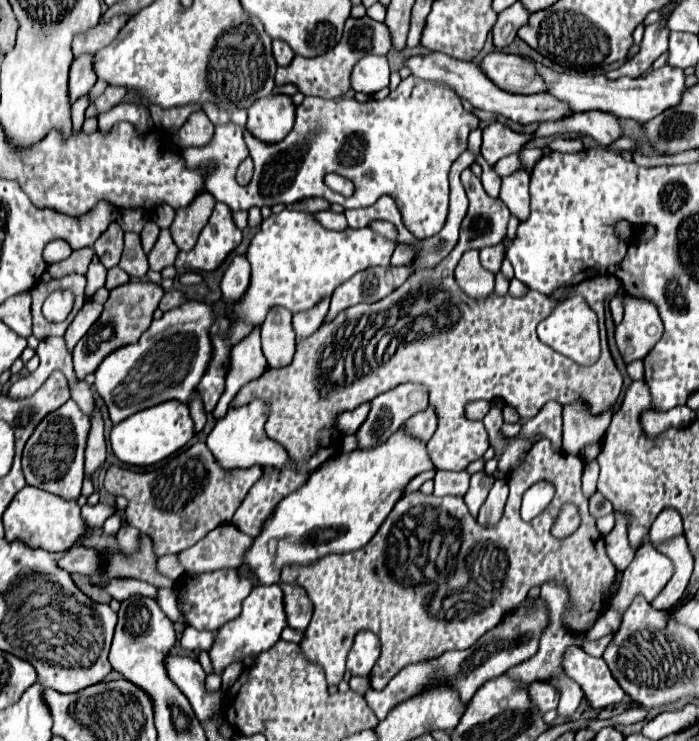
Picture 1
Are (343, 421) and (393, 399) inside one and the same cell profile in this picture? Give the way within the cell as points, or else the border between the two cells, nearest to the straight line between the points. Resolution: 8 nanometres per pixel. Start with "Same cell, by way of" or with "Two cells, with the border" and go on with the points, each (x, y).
Two cells, with the border (357, 433), (357, 431), (360, 429), (360, 426), (366, 421), (366, 418), (370, 413), (371, 403)

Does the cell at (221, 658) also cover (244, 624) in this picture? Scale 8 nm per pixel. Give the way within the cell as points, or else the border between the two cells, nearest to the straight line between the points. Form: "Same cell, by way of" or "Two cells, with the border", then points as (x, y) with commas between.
Same cell, by way of (230, 642)

